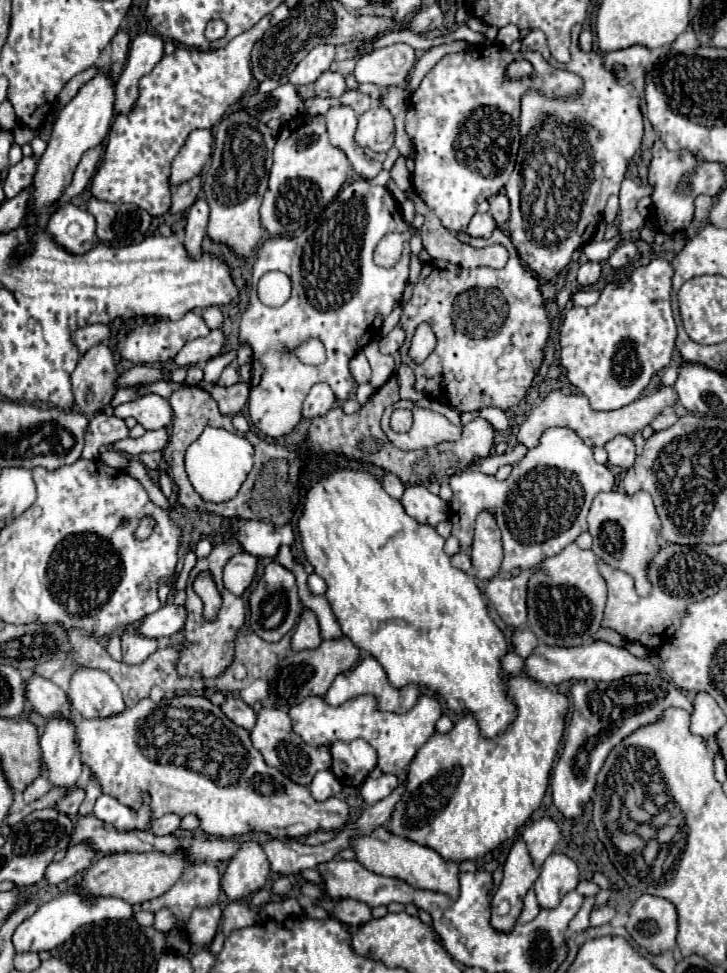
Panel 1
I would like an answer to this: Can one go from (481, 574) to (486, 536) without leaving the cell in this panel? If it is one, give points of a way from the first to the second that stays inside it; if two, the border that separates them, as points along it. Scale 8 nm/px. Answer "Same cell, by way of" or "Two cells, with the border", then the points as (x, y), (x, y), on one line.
Same cell, by way of (484, 571)

